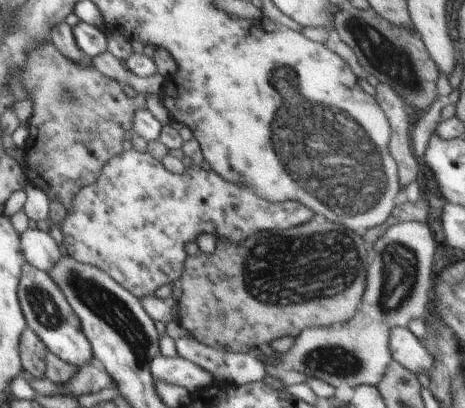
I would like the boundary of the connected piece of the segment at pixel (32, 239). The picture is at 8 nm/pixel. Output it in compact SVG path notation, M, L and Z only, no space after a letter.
M28 227L21 235L22 251L26 257L26 263L30 263L41 271L47 271L52 265L58 263L61 249L50 233Z

